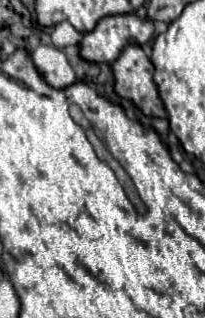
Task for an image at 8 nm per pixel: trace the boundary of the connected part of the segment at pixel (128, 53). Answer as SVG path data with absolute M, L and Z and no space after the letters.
M128 44L118 60L112 64L114 74L114 92L134 102L146 116L164 118L166 110L158 96L158 90L152 82L154 66L144 54L144 50L136 44Z

